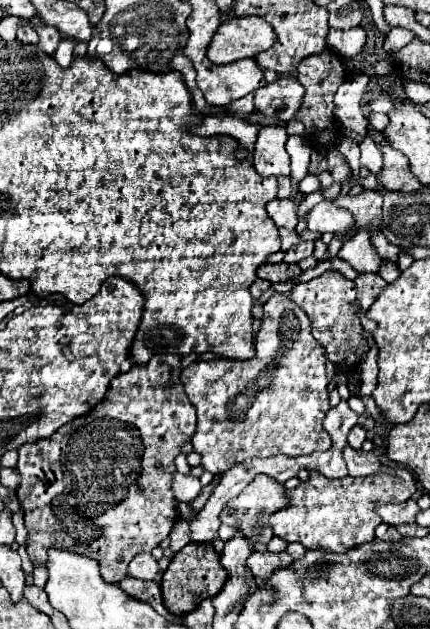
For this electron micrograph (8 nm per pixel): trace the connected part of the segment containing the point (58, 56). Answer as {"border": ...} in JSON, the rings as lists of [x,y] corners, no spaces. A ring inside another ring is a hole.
{"border":[[[67,38],[61,40],[61,46],[57,48],[55,52],[55,60],[61,68],[69,68],[71,66],[71,60],[73,60],[73,48],[75,48],[75,42],[69,42]]]}

